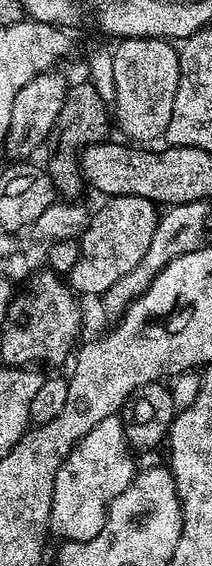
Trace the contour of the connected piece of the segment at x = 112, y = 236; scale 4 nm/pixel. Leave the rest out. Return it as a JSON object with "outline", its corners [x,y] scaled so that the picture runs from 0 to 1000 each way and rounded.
{"outline":[[[519,346],[486,359],[458,375],[429,376],[415,398],[377,412],[377,459],[349,463],[311,488],[340,514],[382,525],[476,525],[557,491],[613,484],[613,477],[670,463],[755,390],[741,362],[665,346]]]}

